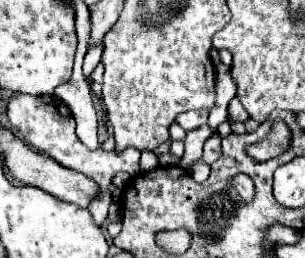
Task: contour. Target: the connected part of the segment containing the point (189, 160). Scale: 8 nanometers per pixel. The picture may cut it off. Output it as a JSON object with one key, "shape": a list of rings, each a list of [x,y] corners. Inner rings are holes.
{"shape":[[[208,125],[190,131],[190,133],[186,135],[186,139],[184,139],[186,151],[184,151],[184,157],[180,159],[180,165],[178,165],[178,167],[188,169],[192,163],[196,163],[196,161],[200,159],[200,155],[202,155],[202,145],[204,145],[204,141],[206,141],[210,135],[212,135],[212,131],[210,131]]]}

